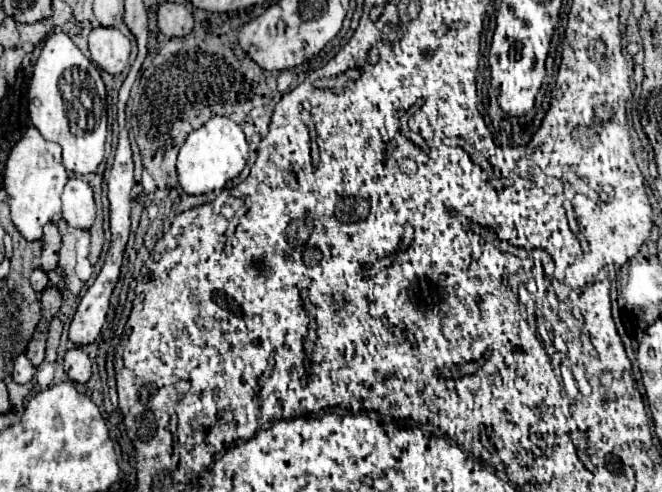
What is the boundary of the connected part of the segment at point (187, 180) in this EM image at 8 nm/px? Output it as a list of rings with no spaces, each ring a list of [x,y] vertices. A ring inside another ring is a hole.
[[[214,116],[204,126],[200,126],[196,132],[192,132],[184,146],[178,152],[178,182],[184,188],[186,194],[206,194],[216,192],[226,186],[232,178],[236,178],[248,160],[248,142],[242,132],[242,128],[226,118],[226,116]]]

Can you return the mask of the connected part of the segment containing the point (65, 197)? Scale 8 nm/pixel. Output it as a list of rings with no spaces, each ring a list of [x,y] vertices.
[[[70,178],[62,192],[62,218],[74,228],[90,228],[96,220],[96,204],[88,182]]]

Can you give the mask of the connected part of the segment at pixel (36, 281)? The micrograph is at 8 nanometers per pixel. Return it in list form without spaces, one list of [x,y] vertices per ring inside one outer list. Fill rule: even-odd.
[[[34,270],[32,276],[30,276],[30,284],[36,292],[42,292],[46,286],[48,286],[48,276],[44,270]]]

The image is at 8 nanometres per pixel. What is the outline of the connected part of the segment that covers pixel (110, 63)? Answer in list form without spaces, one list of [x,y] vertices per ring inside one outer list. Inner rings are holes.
[[[94,28],[88,38],[92,60],[108,74],[120,74],[130,58],[130,40],[116,28]]]

